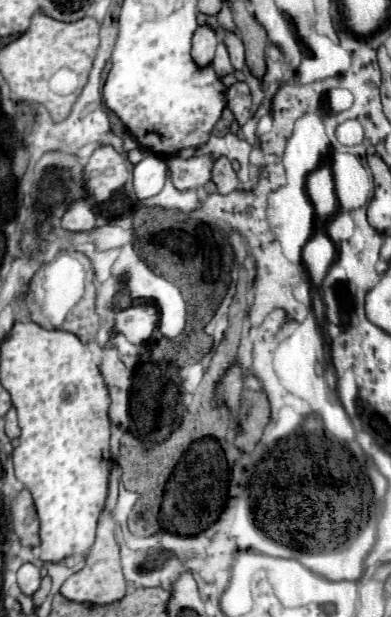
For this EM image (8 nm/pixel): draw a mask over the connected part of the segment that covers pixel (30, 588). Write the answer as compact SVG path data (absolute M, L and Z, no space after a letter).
M26 563L18 569L18 585L24 595L32 597L40 589L40 569L32 563Z

